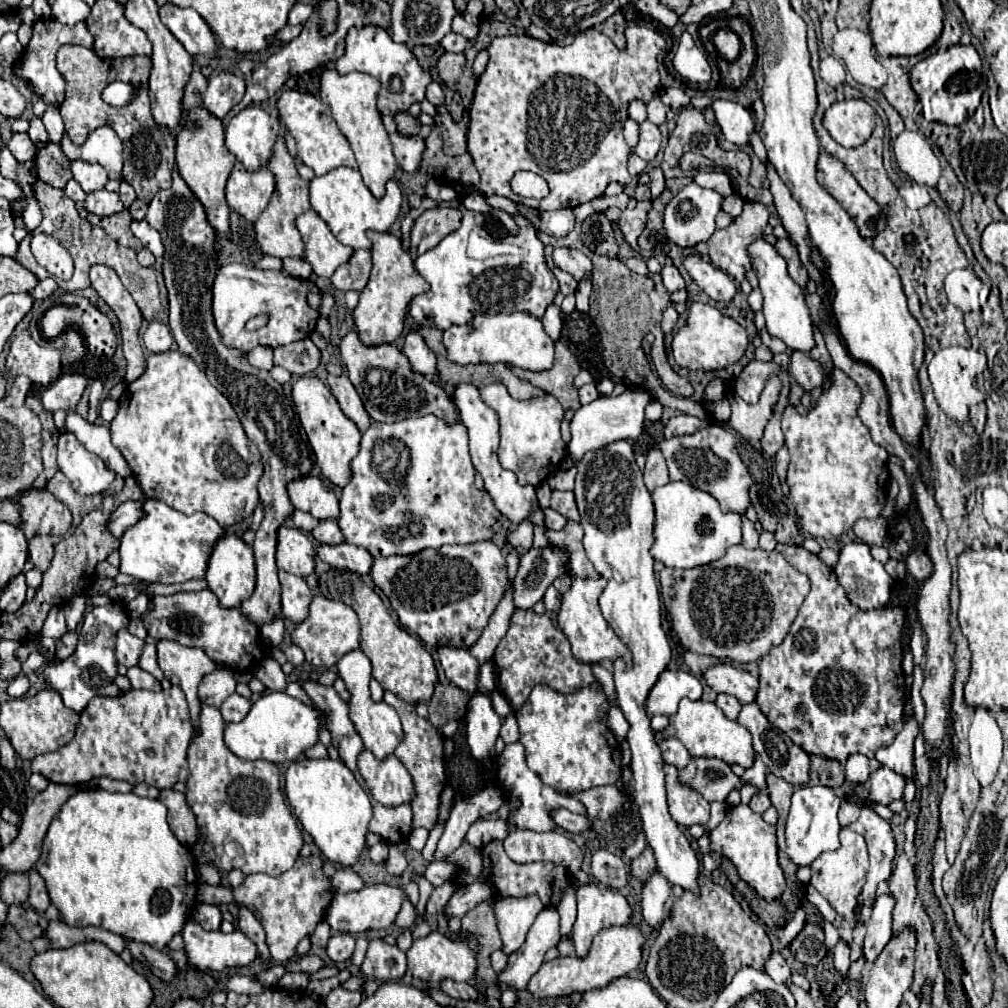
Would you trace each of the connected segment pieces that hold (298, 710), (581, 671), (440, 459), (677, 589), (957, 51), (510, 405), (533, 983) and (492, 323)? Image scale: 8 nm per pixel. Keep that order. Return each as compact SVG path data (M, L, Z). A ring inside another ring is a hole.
M267 693L257 699L249 715L239 723L229 723L225 727L225 745L231 753L241 759L257 761L265 759L271 763L283 763L297 759L307 747L317 743L321 713L303 705L299 699L289 697L287 693Z
M515 609L509 631L497 645L493 661L499 669L497 689L507 697L513 709L525 703L525 699L529 697L531 689L537 683L545 683L557 691L571 693L595 681L595 677L591 675L591 667L573 657L569 641L563 635L563 631L555 627L547 615L535 615L531 609L529 611Z
M425 415L421 419L405 419L405 421L397 421L393 425L385 425L385 423L377 423L373 421L369 425L369 429L363 433L363 439L361 439L361 451L359 455L351 461L351 469L353 469L353 477L349 481L349 485L343 489L343 495L341 495L341 515L339 515L339 529L345 537L347 543L353 543L353 545L359 545L359 547L365 547L373 557L389 557L389 555L413 555L413 553L419 553L427 547L433 547L433 549L439 549L447 543L477 543L477 541L485 541L485 539L491 539L499 529L501 529L501 523L503 523L503 517L501 513L497 511L493 499L489 497L487 491L479 491L475 489L473 485L473 477L475 477L475 469L473 469L473 463L471 463L471 457L469 457L469 449L467 449L467 429L463 423L455 423L455 425L445 425L441 419L437 419L435 415Z
M733 545L725 557L693 569L663 569L661 595L671 613L673 631L681 645L693 653L751 663L779 645L803 599L809 593L809 577L799 573L777 551L745 549Z
M953 45L951 49L941 49L919 61L911 69L911 87L923 105L923 117L927 121L961 125L975 113L981 95L987 89L987 79L983 77L981 59L975 47Z
M491 383L481 387L481 399L497 411L501 425L501 443L499 443L499 463L501 467L513 471L521 485L539 485L553 473L563 459L567 457L565 443L561 439L559 423L563 419L563 409L553 395L533 397L527 401L513 399L505 385Z
M635 925L601 929L593 939L593 945L587 957L569 955L569 957L559 957L549 963L543 963L541 969L531 977L527 991L539 999L549 999L549 997L565 997L569 993L585 993L591 989L603 989L611 981L639 969L643 945L645 945L645 933Z
M523 311L499 315L475 315L469 325L453 325L445 331L443 343L453 363L507 363L529 371L545 371L553 365L553 339L545 333L543 323Z

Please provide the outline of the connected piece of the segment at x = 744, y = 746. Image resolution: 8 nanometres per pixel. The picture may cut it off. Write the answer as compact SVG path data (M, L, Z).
M681 699L679 711L669 717L669 725L663 731L663 737L677 737L687 751L693 757L717 757L727 763L737 763L741 767L751 767L755 759L755 751L751 745L751 733L739 725L737 721L731 721L725 717L725 713L709 701L691 701L691 699Z

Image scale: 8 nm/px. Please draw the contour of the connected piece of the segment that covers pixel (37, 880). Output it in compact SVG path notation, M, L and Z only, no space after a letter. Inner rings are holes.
M31 869L27 875L29 875L29 883L31 883L29 905L31 905L37 913L45 913L47 907L51 905L49 893L47 893L47 889L45 889L45 881L41 879L41 875L39 875L35 869Z

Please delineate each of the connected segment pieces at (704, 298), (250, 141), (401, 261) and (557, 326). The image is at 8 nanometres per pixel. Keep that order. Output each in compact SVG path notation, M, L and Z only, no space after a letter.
M683 275L683 279L685 279L685 283L687 283L687 291L689 291L689 299L687 299L687 303L705 303L705 305L713 305L713 307L717 307L719 311L725 311L725 305L723 303L717 303L717 301L713 301L709 295L705 295L701 289L699 289L699 285L689 277L689 275Z
M247 107L227 125L225 145L247 171L255 173L269 165L279 135L279 119L271 117L261 107Z
M367 233L373 247L373 271L369 283L361 291L359 305L353 309L355 333L363 341L363 345L391 345L403 331L403 321L407 313L407 305L419 293L427 291L427 281L413 267L413 259L407 251L403 251L401 241L389 233Z
M551 305L549 311L545 313L545 317L543 317L541 321L545 323L547 333L549 333L553 339L559 339L559 333L561 333L561 307Z

